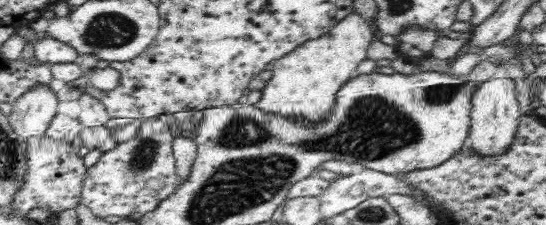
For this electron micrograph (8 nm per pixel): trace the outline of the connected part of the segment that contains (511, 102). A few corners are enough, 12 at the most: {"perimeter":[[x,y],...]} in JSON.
{"perimeter":[[512,78],[479,83],[471,150],[499,156],[515,140],[521,110]]}

